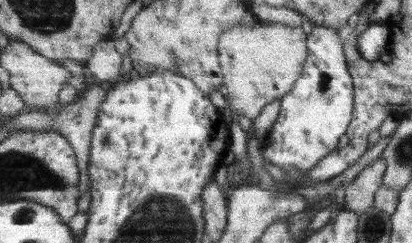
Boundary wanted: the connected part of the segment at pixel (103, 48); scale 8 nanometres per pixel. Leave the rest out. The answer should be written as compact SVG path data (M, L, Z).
M106 38L95 46L86 65L98 82L116 82L122 79L122 54L118 52L112 38Z

